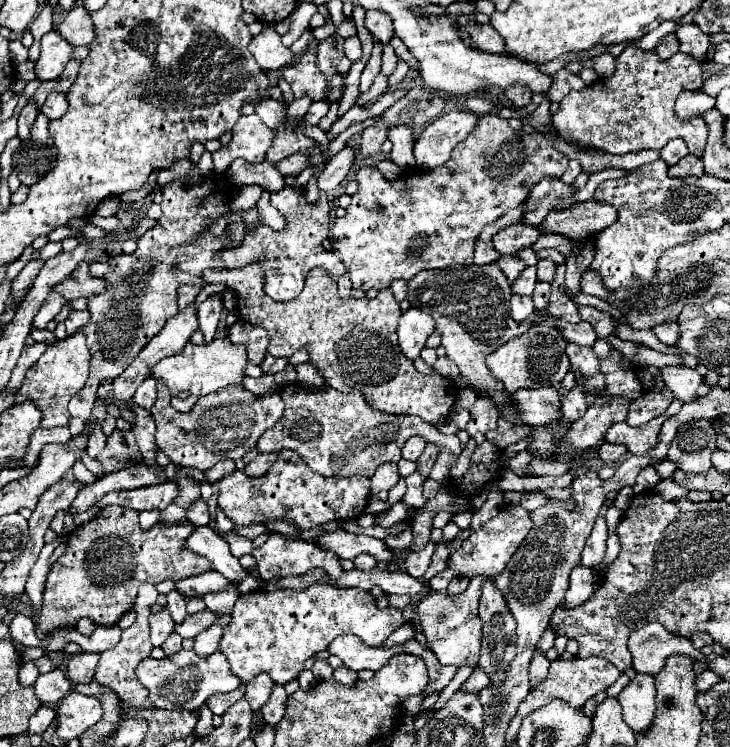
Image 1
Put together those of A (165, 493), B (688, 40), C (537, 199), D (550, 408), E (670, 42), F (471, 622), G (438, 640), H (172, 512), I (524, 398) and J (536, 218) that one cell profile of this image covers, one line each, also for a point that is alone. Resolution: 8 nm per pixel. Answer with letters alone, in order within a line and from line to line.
A
B
C J
D I
E
F G
H

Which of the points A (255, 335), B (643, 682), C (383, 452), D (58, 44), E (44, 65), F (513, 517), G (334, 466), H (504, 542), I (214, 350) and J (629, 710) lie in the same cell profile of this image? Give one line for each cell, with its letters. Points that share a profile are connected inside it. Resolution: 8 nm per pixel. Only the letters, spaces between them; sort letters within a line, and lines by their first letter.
A
B J
C G
D E
F H
I

